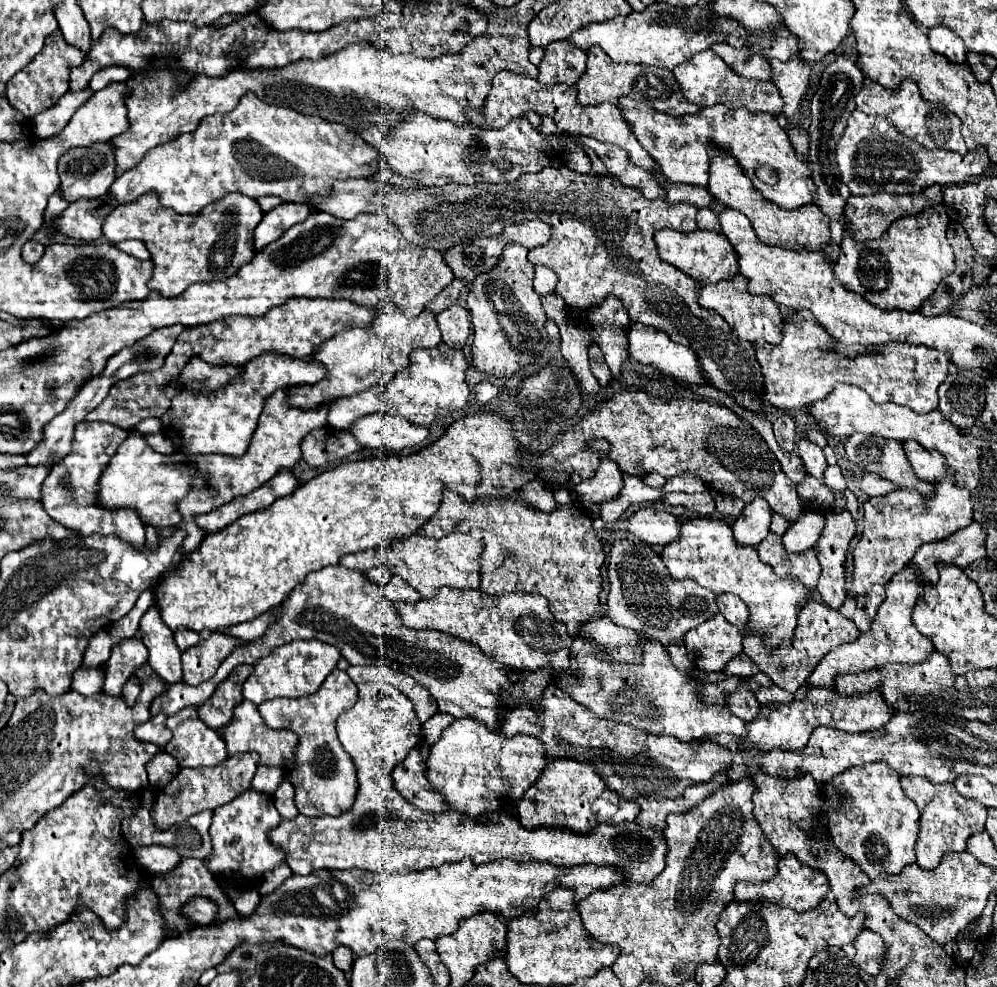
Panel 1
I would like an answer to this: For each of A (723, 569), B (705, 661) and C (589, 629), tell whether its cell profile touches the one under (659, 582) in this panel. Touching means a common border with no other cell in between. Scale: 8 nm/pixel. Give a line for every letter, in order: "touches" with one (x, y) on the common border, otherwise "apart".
A: touches (686, 578)
B: touches (686, 634)
C: touches (619, 625)

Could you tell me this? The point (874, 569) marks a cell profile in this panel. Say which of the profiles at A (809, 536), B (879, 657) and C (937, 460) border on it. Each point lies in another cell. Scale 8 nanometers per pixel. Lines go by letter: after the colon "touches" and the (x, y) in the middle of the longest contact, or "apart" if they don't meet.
A: apart
B: touches (925, 543)
C: touches (944, 478)

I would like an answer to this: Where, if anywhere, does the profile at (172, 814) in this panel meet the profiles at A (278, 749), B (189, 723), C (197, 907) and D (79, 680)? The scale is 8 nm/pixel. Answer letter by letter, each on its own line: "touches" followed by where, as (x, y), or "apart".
A: touches (248, 751)
B: touches (205, 766)
C: apart
D: apart

